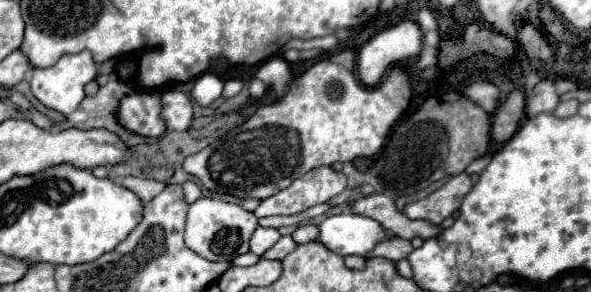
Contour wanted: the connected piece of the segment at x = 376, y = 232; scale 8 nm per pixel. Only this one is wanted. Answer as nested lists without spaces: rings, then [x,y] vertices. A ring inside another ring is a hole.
[[[337,214],[319,224],[319,242],[339,256],[367,256],[379,242],[393,238],[377,220],[361,214]]]

